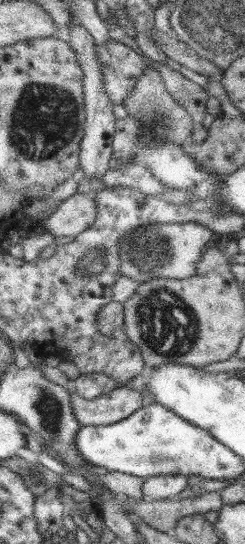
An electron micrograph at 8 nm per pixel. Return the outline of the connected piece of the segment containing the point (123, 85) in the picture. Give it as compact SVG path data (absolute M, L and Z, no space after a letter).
M111 37L105 44L96 44L102 80L113 105L121 104L148 66L143 55Z

